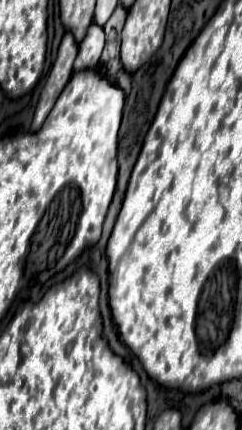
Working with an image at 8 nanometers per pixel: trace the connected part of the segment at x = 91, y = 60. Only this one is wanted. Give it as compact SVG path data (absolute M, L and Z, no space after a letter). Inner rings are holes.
M95 22L87 28L87 34L83 42L79 42L79 54L75 60L75 72L85 68L95 68L101 62L101 52L105 46L105 34L101 26L95 26Z

